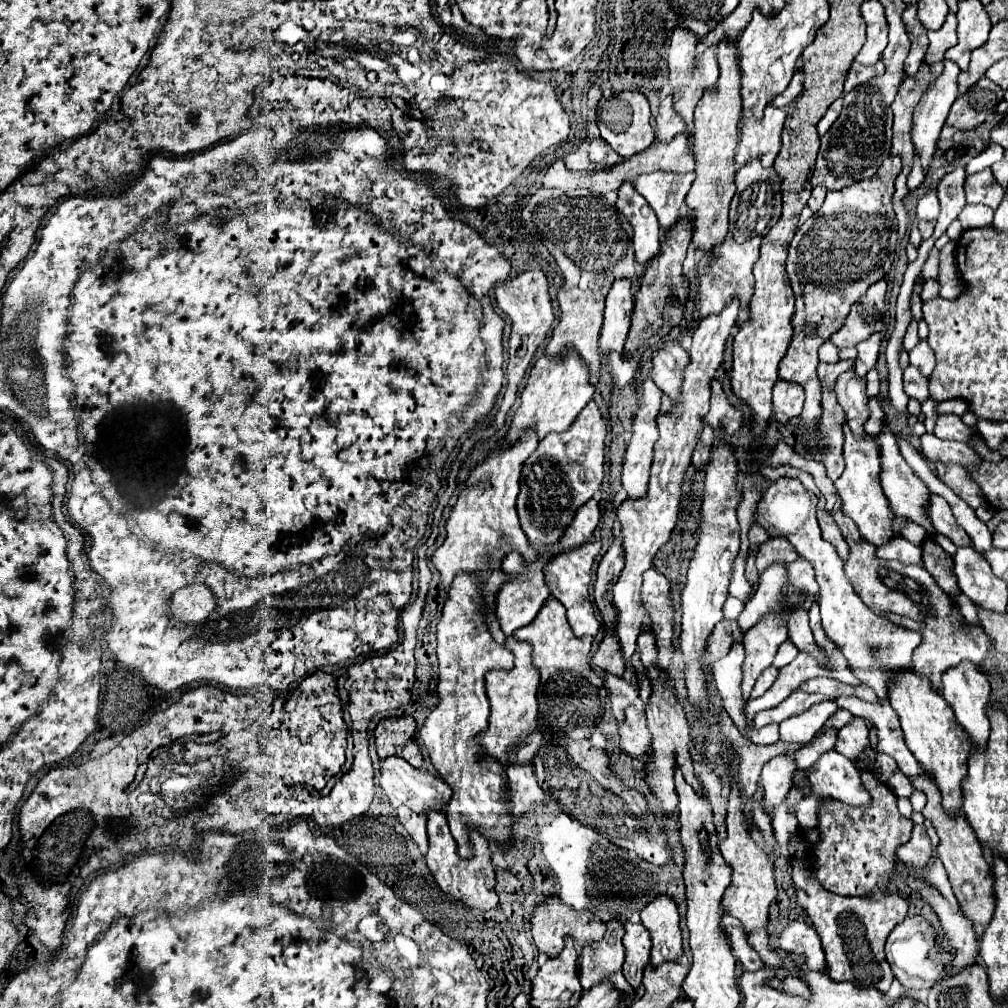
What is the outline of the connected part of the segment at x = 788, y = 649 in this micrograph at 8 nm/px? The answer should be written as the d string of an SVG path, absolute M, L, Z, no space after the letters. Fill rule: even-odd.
M786 641L786 643L778 649L778 653L776 653L776 657L774 657L774 663L776 663L776 665L778 665L778 669L780 669L780 667L788 665L796 655L798 655L798 649L796 649L796 647L792 647L792 643L790 643L790 641Z

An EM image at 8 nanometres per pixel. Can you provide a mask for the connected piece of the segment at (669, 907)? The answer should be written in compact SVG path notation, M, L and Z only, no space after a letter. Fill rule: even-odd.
M662 895L640 911L642 925L650 931L652 953L650 965L662 965L666 961L678 961L682 955L682 933L676 903Z

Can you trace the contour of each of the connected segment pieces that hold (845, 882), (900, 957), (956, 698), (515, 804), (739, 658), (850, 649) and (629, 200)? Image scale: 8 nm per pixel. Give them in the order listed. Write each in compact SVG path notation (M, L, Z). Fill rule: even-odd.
M862 769L862 785L870 793L870 803L864 807L850 807L840 801L822 801L820 803L820 813L818 813L818 831L820 831L820 841L814 845L814 869L816 869L816 879L826 891L832 891L836 895L848 895L848 897L862 897L868 895L872 889L878 887L878 879L886 877L886 883L890 881L890 875L894 873L894 865L898 861L896 849L904 843L910 841L910 833L914 827L912 819L906 819L898 813L896 807L896 797L888 789L886 783L874 777L870 769Z
M908 915L886 939L886 961L892 967L894 977L904 985L906 991L930 989L934 983L948 977L948 969L952 967L954 949L946 951L942 941L936 935L936 929L922 915Z
M962 661L956 667L950 667L944 675L942 675L942 697L946 699L946 703L952 707L956 723L960 727L964 727L964 731L968 733L970 741L974 747L986 749L988 743L988 735L990 735L990 723L988 723L988 705L990 705L990 685L986 675L982 673L982 667L970 663L970 661Z
M510 765L506 773L508 773L508 805L512 815L532 811L534 803L544 799L544 793L532 771L532 765Z
M736 643L724 659L720 659L720 661L716 661L716 665L712 665L712 675L714 675L716 689L722 697L722 705L738 729L746 727L744 717L742 717L744 701L740 697L742 661L744 661L744 647L742 647L742 643Z
M780 477L778 481L770 483L768 491L758 501L754 519L772 537L774 535L786 537L794 545L798 555L814 565L816 581L820 585L820 613L822 613L822 625L826 629L826 635L842 647L842 653L848 659L852 673L862 683L870 685L880 699L886 699L892 675L898 671L912 669L910 655L914 647L920 645L922 633L904 629L900 625L894 625L874 615L860 601L860 597L856 597L854 587L850 585L850 581L842 571L842 559L836 555L832 545L826 543L820 535L820 527L816 521L816 503L818 497L806 491L798 479Z
M626 181L618 189L616 207L624 213L624 217L634 227L634 253L636 261L644 267L656 253L660 253L660 227L658 219L652 213L652 207L636 193L630 181Z

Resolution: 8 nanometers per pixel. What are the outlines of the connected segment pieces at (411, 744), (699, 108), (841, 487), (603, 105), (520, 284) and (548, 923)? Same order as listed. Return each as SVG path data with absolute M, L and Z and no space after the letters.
M388 717L388 719L382 719L378 723L376 731L374 731L374 737L376 737L376 749L378 749L380 759L386 759L390 755L398 755L398 757L406 759L412 767L422 765L422 753L420 753L418 743L414 741L414 737L416 737L416 721L414 721L414 717Z
M722 43L718 47L718 93L704 93L694 111L694 161L696 161L696 179L688 191L688 219L692 225L692 245L702 253L712 253L716 245L724 243L728 233L728 205L736 193L734 185L734 155L738 147L738 123L742 117L742 99L740 99L740 71L736 63L736 47Z
M842 425L844 429L844 461L846 461L846 469L842 473L842 477L838 477L834 481L836 491L840 495L840 499L844 501L842 511L858 525L862 537L866 541L870 541L872 545L884 545L886 541L890 541L892 535L892 519L894 513L888 507L888 501L880 489L880 479L878 479L878 471L880 471L880 453L878 453L878 445L876 441L866 435L864 439L856 439L852 435L852 431L848 429L848 425Z
M622 91L610 99L598 103L598 129L602 139L620 155L630 157L644 151L654 141L654 129L650 125L650 107L640 91Z
M526 271L514 279L508 279L496 287L494 295L496 295L498 307L512 319L512 333L510 333L510 341L508 341L508 345L510 345L510 349L508 349L508 355L510 355L510 359L508 359L510 361L508 363L508 389L504 393L504 401L502 401L500 411L496 413L496 421L492 423L492 427L496 431L502 427L508 409L514 405L518 385L524 377L524 371L530 365L534 351L538 349L538 345L542 343L542 339L550 331L550 325L554 321L554 311L552 311L552 303L550 303L550 295L548 295L548 279L542 271Z
M548 897L546 905L536 907L534 915L532 915L532 935L534 935L534 943L538 947L540 953L548 955L548 957L558 957L560 951L564 949L564 937L572 937L578 939L580 945L584 943L596 943L600 941L600 937L604 937L606 927L600 921L600 917L596 917L594 913L588 911L574 911L570 907L566 907L558 897Z

